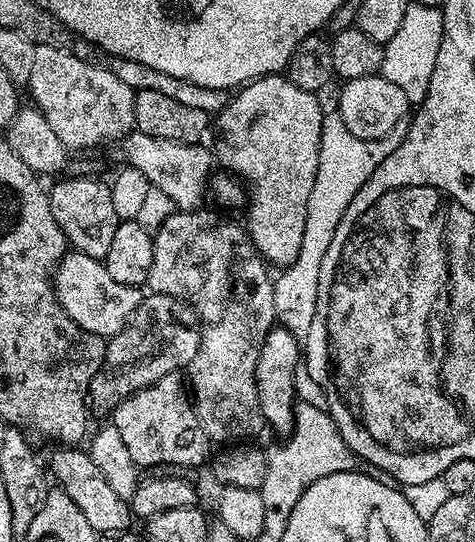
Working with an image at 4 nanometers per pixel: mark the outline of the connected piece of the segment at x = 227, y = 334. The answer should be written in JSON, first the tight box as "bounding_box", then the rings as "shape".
{"bounding_box":[146,212,278,444],"shape":[[[174,212],[154,231],[154,264],[150,264],[146,286],[153,294],[183,298],[195,310],[200,320],[200,343],[194,360],[186,367],[186,374],[190,379],[196,415],[209,443],[236,444],[241,440],[255,439],[255,434],[266,430],[259,410],[258,388],[255,387],[255,365],[263,341],[278,322],[272,287],[274,278],[243,225],[235,226],[204,213]]]}

